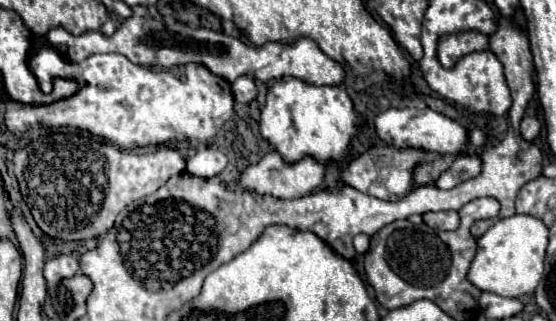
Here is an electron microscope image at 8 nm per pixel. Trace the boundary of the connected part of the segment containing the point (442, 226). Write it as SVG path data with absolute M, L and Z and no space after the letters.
M427 212L423 214L423 220L427 222L427 226L435 228L435 230L455 230L460 223L458 212Z

